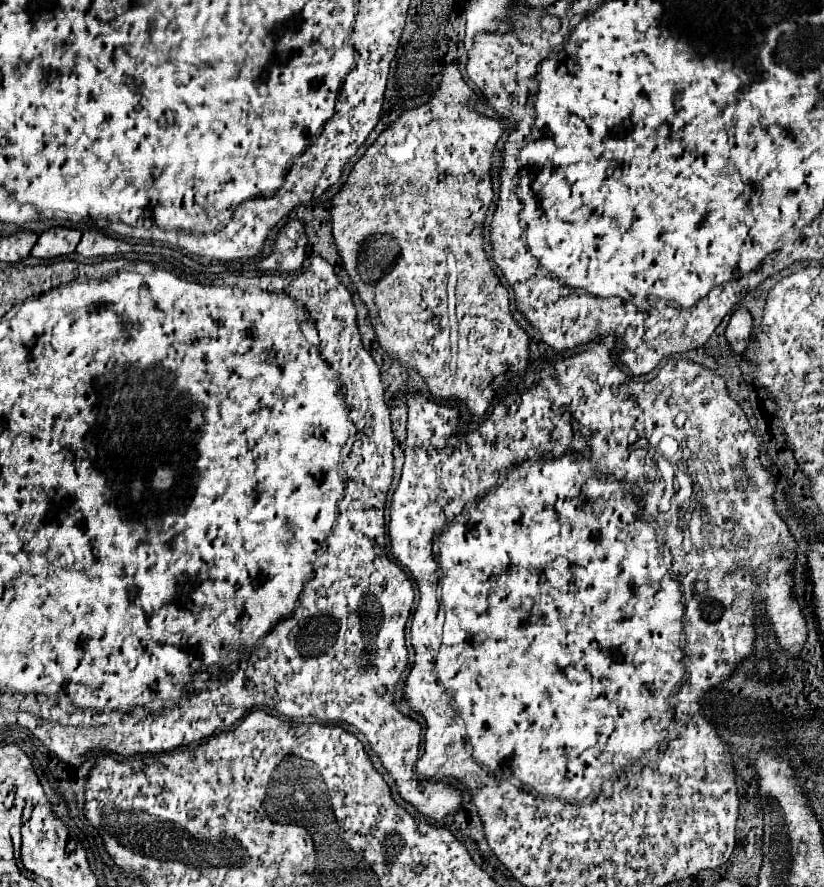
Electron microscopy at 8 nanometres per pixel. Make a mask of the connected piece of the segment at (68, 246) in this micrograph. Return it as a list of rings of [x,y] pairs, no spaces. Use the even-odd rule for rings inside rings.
[[[51,227],[43,231],[31,249],[33,257],[39,259],[51,259],[59,255],[69,255],[75,251],[77,243],[81,239],[79,229],[69,229],[69,227]]]

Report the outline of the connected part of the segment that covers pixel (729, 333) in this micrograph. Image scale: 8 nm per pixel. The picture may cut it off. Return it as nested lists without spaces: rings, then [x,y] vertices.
[[[739,309],[731,315],[725,337],[729,341],[729,345],[737,351],[737,353],[745,353],[749,341],[751,341],[751,333],[753,333],[753,319],[751,313],[747,309]]]

